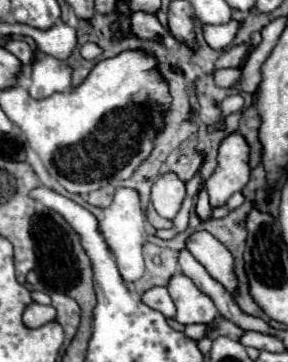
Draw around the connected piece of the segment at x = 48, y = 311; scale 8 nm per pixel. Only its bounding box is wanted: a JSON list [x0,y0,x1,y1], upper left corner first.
[23,302,55,328]

